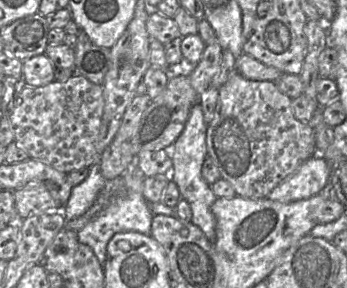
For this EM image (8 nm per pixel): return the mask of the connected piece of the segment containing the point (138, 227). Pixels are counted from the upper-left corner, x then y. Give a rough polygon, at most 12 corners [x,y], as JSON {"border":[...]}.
{"border":[[132,166],[124,193],[77,232],[103,266],[108,242],[133,231],[151,235],[154,214],[145,177]]}

